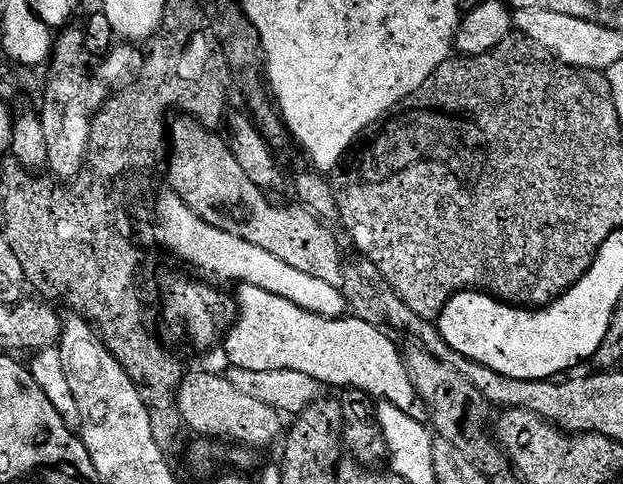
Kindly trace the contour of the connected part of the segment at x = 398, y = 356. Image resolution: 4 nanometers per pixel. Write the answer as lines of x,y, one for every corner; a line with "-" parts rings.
239,284
237,295
237,315
234,324
227,329
227,335
221,348
227,351
227,364
241,370
297,370
301,374
309,374
320,386
332,384
335,390
356,388
370,399
384,404
397,406
409,418
426,421
427,407
417,394
417,386
413,386
413,378
409,378
407,361
404,353
386,336
378,324
370,324
354,314
344,315
334,320
321,314
313,314
309,310
301,310
289,298
279,298
277,294
269,294
269,290
261,290
257,286

